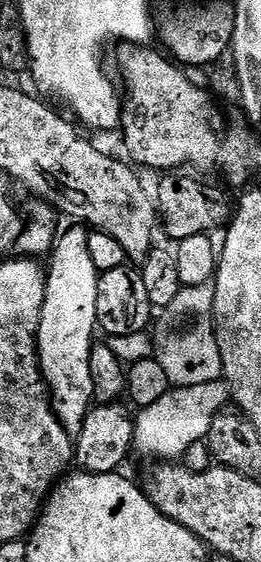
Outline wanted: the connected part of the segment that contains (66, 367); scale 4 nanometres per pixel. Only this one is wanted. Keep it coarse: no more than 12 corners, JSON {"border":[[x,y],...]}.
{"border":[[90,231],[48,256],[38,364],[71,437],[96,396]]}

